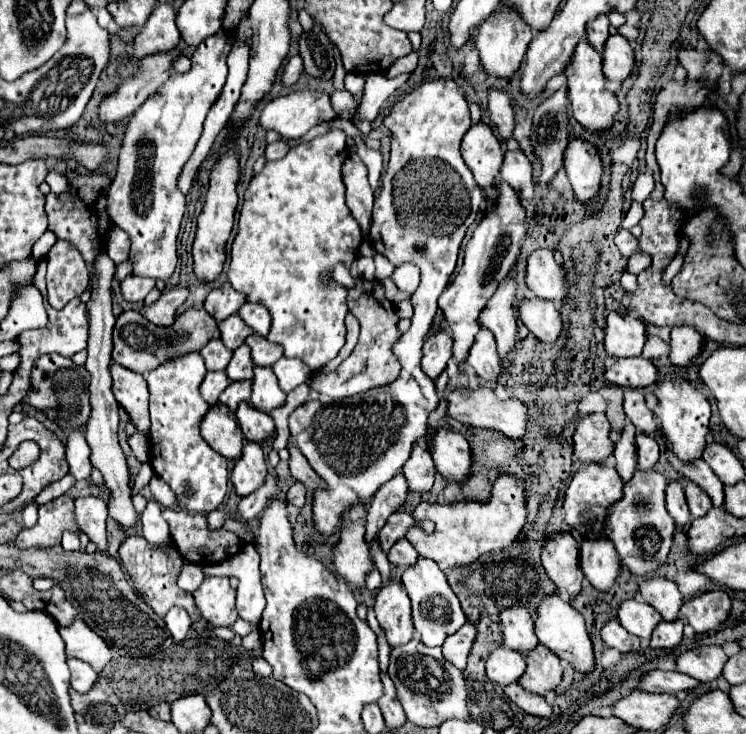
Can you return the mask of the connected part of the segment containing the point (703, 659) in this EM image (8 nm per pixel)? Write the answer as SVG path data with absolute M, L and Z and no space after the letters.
M702 646L690 652L684 652L676 660L676 670L686 672L688 676L700 680L700 682L710 682L716 680L722 674L722 668L728 660L728 654L720 646Z

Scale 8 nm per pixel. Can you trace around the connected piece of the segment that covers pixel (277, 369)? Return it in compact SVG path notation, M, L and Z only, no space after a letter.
M280 358L274 366L272 366L280 388L284 392L292 392L296 386L304 384L306 380L312 378L312 368L306 366L300 358Z

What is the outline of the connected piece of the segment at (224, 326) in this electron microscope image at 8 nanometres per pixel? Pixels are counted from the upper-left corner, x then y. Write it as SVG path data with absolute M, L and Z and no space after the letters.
M238 314L234 316L228 316L226 320L220 322L220 340L224 342L224 346L228 350L236 350L244 340L246 336L250 336L254 330L250 330L246 326L246 322L240 320Z

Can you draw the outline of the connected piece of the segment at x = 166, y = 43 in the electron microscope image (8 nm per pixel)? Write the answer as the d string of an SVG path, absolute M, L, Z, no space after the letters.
M158 4L144 28L134 38L132 56L136 60L158 54L172 52L180 44L180 34L176 28L176 10L170 4Z

